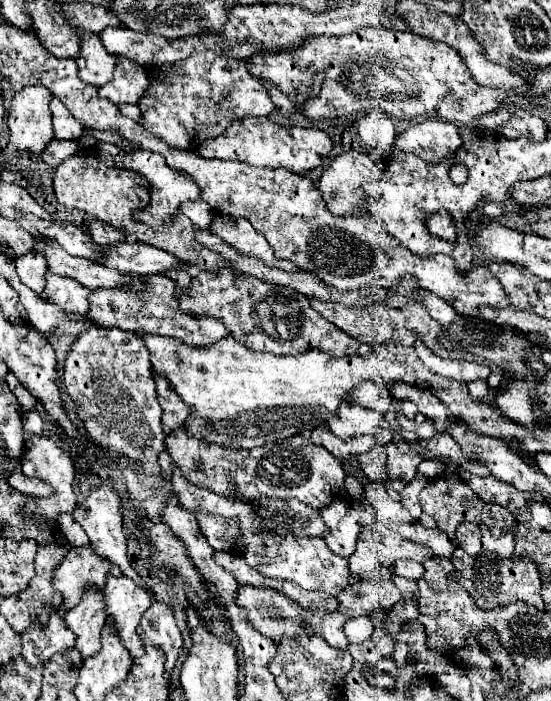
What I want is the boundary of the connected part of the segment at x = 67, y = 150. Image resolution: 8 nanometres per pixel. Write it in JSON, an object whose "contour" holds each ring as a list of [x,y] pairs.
{"contour":[[[52,139],[50,145],[42,151],[40,159],[50,167],[50,169],[56,169],[66,157],[74,155],[78,151],[78,141],[58,141],[58,139]]]}

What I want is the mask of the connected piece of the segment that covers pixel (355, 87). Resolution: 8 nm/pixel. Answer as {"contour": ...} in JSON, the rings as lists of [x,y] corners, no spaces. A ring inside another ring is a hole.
{"contour":[[[364,27],[340,37],[308,37],[298,49],[254,55],[248,61],[248,71],[288,93],[300,105],[298,113],[314,121],[360,109],[382,109],[398,119],[440,117],[456,125],[472,125],[476,117],[484,115],[482,85],[472,81],[460,55],[444,43],[428,41],[410,31]],[[316,73],[324,73],[322,89],[316,97],[308,97]]]}

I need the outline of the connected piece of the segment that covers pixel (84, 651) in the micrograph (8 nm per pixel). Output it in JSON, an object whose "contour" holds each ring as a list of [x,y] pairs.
{"contour":[[[102,591],[84,593],[78,607],[64,615],[68,629],[76,635],[76,649],[82,659],[92,657],[100,651],[100,633],[104,627],[104,601]]]}

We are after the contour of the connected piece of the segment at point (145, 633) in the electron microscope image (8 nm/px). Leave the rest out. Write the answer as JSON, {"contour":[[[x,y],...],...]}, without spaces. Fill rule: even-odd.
{"contour":[[[154,601],[140,619],[138,635],[144,641],[144,645],[156,645],[164,651],[166,677],[170,677],[170,673],[176,665],[176,659],[180,655],[180,647],[184,645],[172,611],[164,603]]]}

